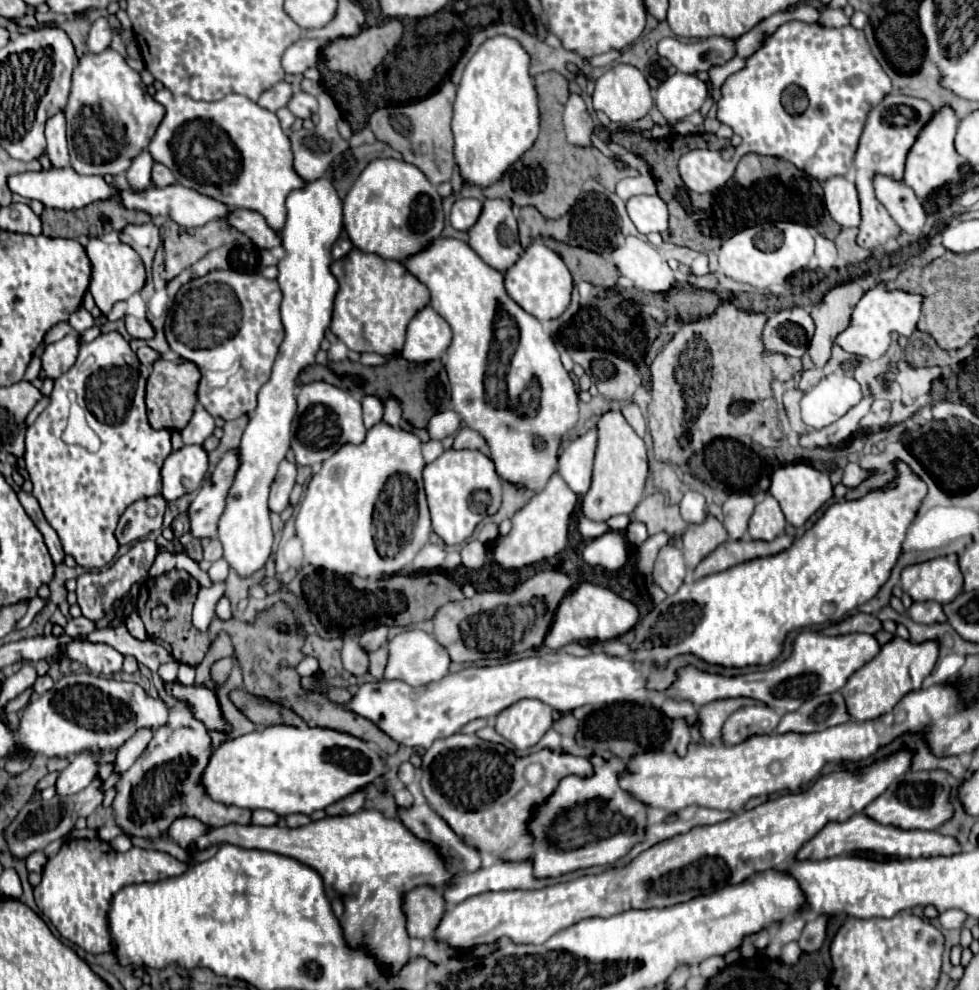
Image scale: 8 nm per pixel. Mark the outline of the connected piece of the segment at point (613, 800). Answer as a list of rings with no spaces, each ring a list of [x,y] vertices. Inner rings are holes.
[[[583,747],[565,749],[573,755],[591,755],[595,775],[593,777],[565,777],[557,791],[541,805],[529,823],[529,831],[535,837],[533,869],[535,877],[559,877],[575,869],[591,865],[613,865],[619,861],[637,841],[643,839],[645,805],[635,801],[617,783],[617,773],[623,771],[623,761],[611,755],[603,759],[597,753],[589,753]]]

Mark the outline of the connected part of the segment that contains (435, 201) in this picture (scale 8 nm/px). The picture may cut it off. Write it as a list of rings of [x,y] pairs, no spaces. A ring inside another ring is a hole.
[[[373,159],[343,201],[343,223],[353,245],[363,253],[403,261],[421,251],[443,231],[441,195],[421,169],[401,159]]]

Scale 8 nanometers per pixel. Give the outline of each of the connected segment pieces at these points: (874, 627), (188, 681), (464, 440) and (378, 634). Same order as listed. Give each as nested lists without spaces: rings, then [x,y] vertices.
[[[857,613],[835,625],[837,633],[875,633],[881,629],[881,621],[875,615]]]
[[[180,664],[179,682],[189,686],[195,683],[195,668],[186,664]]]
[[[463,427],[453,443],[453,449],[483,449],[487,445],[487,441],[483,441],[481,433],[475,433],[475,429]]]
[[[379,625],[375,629],[369,629],[365,631],[361,637],[359,637],[359,645],[365,649],[365,651],[375,651],[379,649],[381,645],[385,645],[387,641],[387,627],[385,625]]]

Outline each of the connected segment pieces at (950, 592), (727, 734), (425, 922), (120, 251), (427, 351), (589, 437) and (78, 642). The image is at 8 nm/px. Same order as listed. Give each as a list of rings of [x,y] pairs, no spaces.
[[[935,557],[903,569],[901,587],[913,601],[953,601],[963,589],[963,575],[955,561]]]
[[[753,705],[753,707],[741,707],[729,719],[725,721],[721,729],[721,739],[727,745],[737,745],[745,741],[751,735],[763,735],[773,733],[779,725],[779,713],[767,705]]]
[[[415,887],[407,893],[405,905],[407,913],[407,933],[409,937],[427,939],[439,927],[445,913],[443,895],[433,887]]]
[[[91,237],[85,245],[87,257],[91,261],[91,285],[89,291],[95,299],[95,305],[101,313],[109,313],[117,301],[125,301],[129,295],[139,291],[145,285],[145,267],[141,257],[125,243],[111,243],[107,245],[99,237]]]
[[[431,305],[423,307],[407,327],[407,341],[401,355],[407,361],[425,363],[439,359],[451,343],[451,327]]]
[[[591,429],[585,435],[571,441],[559,455],[557,471],[577,495],[585,495],[587,489],[591,487],[595,445],[597,445],[597,433]]]
[[[73,639],[65,645],[65,655],[79,661],[93,675],[113,675],[121,671],[123,655],[107,643],[91,643],[87,639]]]

